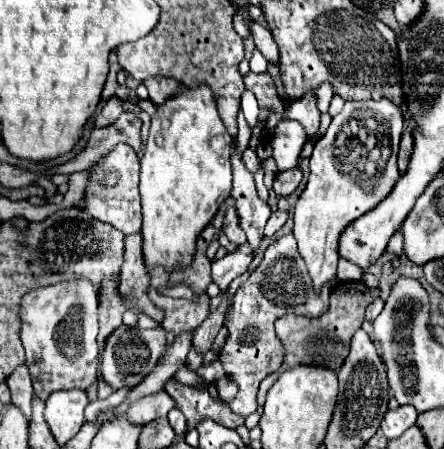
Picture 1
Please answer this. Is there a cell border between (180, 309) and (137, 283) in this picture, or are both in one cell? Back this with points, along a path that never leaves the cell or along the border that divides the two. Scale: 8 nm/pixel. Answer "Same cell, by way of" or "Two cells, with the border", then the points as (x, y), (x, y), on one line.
Two cells, with the border (150, 285), (147, 289), (147, 297), (158, 308), (161, 308), (165, 312), (164, 321), (161, 323)

